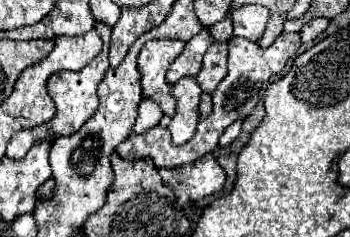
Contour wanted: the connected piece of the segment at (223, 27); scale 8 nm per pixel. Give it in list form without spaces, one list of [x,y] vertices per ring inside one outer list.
[[[226,18],[226,20],[222,20],[222,22],[214,24],[214,26],[210,26],[210,32],[212,32],[214,40],[224,40],[224,42],[228,42],[228,40],[232,38],[232,24],[230,24],[230,18]]]

